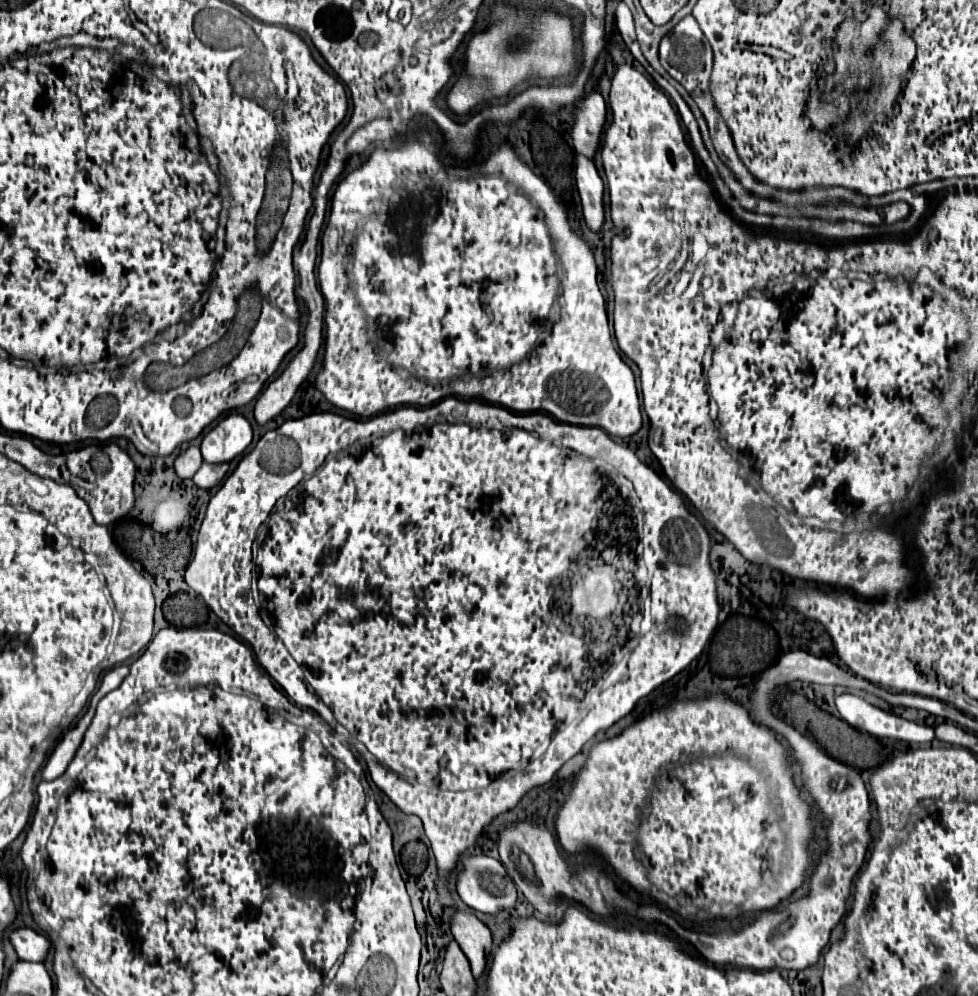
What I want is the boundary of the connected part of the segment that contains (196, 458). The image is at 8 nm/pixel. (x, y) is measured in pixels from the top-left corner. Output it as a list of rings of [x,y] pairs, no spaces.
[[[189,446],[175,458],[175,472],[179,478],[193,478],[195,470],[201,466],[203,458],[197,446]]]

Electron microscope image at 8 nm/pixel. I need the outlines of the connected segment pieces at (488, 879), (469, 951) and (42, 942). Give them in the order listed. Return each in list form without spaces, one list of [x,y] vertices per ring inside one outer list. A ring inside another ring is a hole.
[[[473,854],[461,858],[461,868],[457,868],[457,892],[469,908],[485,914],[497,914],[499,910],[507,910],[517,900],[515,884],[507,876],[505,866],[499,860],[493,860],[485,854]]]
[[[455,910],[451,916],[451,934],[467,956],[473,976],[479,978],[491,950],[491,930],[469,912]]]
[[[31,928],[13,930],[9,934],[9,942],[13,944],[19,960],[27,962],[43,962],[49,950],[49,940]]]

